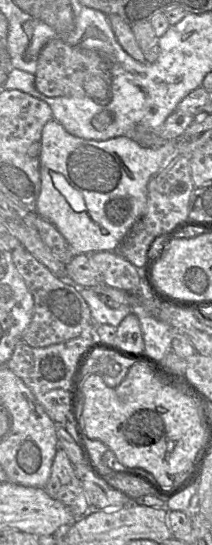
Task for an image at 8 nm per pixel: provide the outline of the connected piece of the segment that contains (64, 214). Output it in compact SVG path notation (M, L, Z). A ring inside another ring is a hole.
M55 120L42 130L41 189L36 214L51 222L73 250L73 257L95 252L116 252L143 214L147 185L174 149L174 141L159 148L145 148L120 136L105 141L71 135Z

